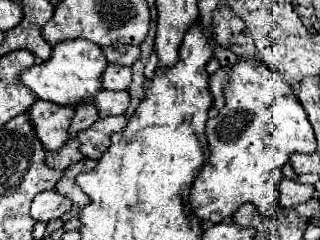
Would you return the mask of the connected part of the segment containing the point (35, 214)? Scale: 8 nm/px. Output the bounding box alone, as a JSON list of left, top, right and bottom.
[30,190,72,222]

